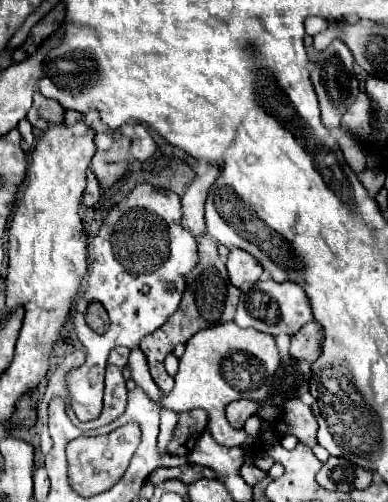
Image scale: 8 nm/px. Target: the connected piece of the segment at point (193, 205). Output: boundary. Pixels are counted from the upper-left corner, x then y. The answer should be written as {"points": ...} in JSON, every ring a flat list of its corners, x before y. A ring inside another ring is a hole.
{"points":[[207,165,203,173,195,177,195,181,189,185,185,195,181,197,183,207,183,219,181,225,197,239,205,235,205,217,203,217,203,205,209,193,209,187,215,183,219,175,219,169,215,165]]}

